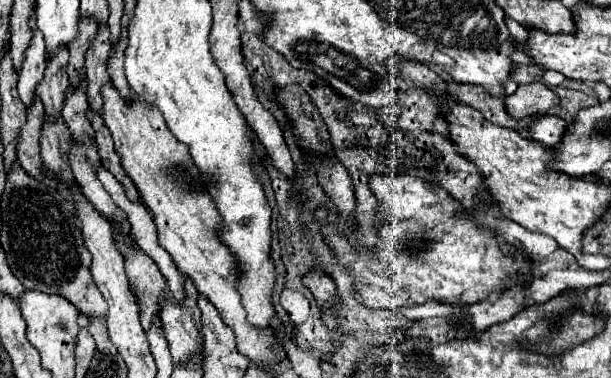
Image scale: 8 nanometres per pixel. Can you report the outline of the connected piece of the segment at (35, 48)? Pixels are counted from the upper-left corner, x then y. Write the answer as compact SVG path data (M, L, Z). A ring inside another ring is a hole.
M35 16L29 20L29 26L33 30L33 40L25 52L25 62L19 72L19 84L17 84L19 96L21 96L23 104L27 104L27 108L31 108L35 102L35 88L41 82L41 76L43 76L45 64L47 64L45 42L43 42L41 32L35 26Z

